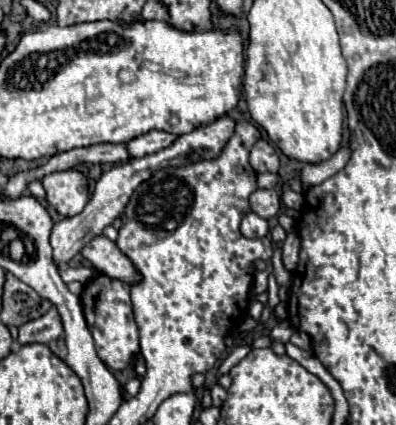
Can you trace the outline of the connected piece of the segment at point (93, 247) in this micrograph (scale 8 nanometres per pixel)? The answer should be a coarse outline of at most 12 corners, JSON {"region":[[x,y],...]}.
{"region":[[94,237],[80,253],[96,271],[126,283],[138,271],[116,243]]}

